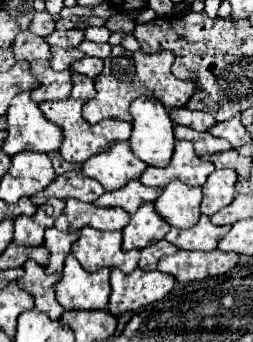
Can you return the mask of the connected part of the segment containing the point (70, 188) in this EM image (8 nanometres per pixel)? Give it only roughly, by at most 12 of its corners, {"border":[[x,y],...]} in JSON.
{"border":[[80,170],[58,176],[32,202],[76,198],[94,202],[104,188]]}

